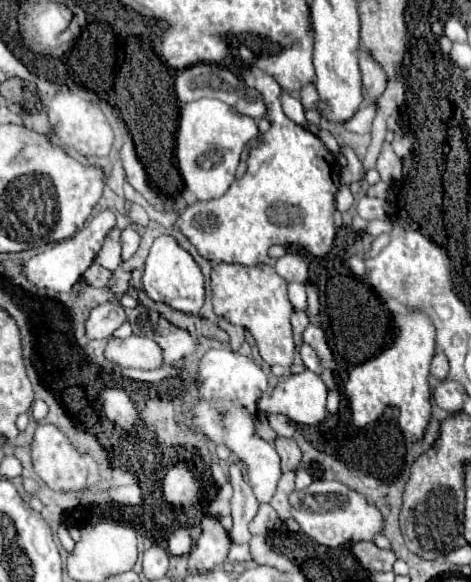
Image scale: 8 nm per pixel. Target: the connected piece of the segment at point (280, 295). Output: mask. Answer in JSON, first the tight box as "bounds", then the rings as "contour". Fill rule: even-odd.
{"bounds":[212,264,296,378],"contour":[[[214,264],[212,266],[212,302],[218,316],[228,318],[232,324],[240,324],[250,330],[260,350],[262,360],[272,368],[276,378],[288,378],[290,366],[296,356],[290,316],[294,312],[288,294],[286,282],[276,274],[274,268],[266,264],[258,266],[240,266],[240,264]]]}

